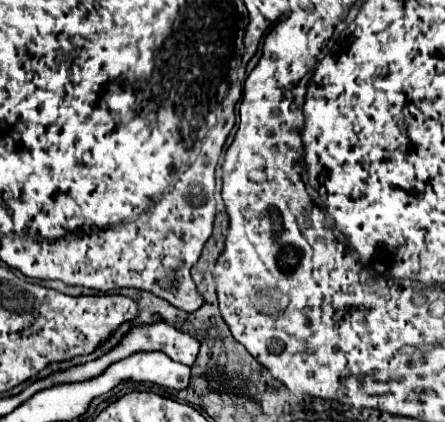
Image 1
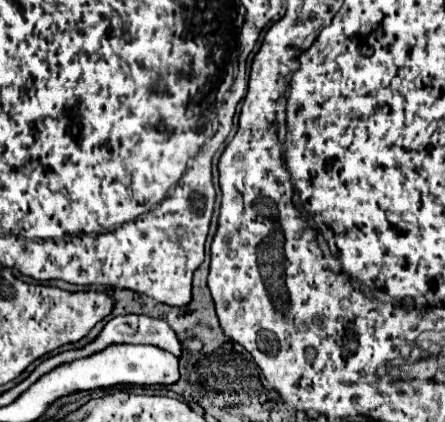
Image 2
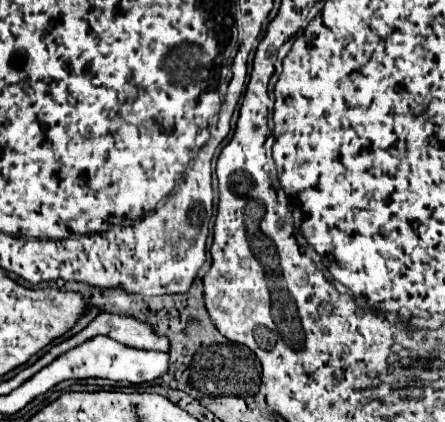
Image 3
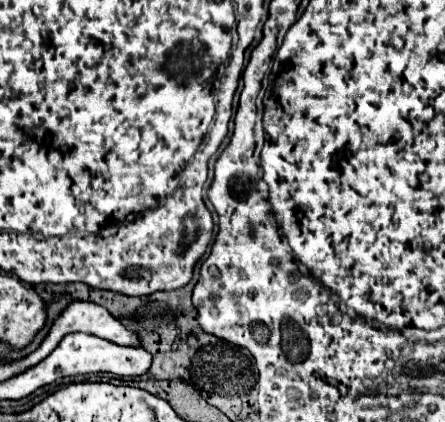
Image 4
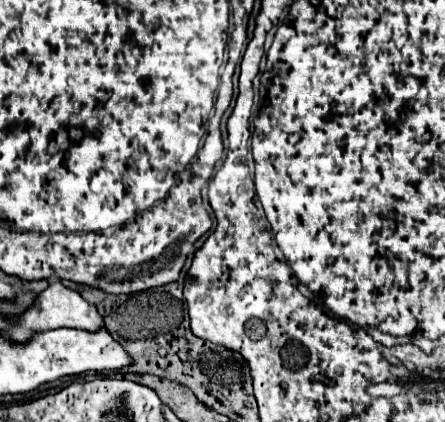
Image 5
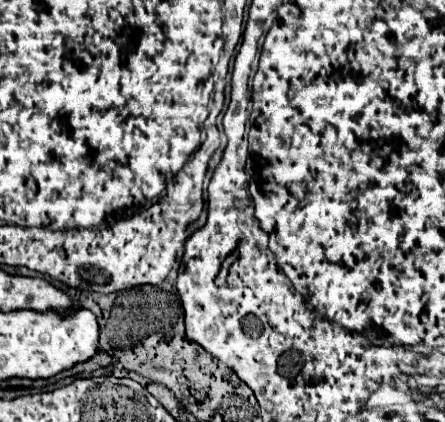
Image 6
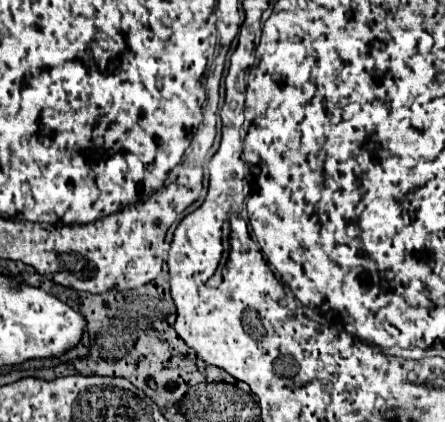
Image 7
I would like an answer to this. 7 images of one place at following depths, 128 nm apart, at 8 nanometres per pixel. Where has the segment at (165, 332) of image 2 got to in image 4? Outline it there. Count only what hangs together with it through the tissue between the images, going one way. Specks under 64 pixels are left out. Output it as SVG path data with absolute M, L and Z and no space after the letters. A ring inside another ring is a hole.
M72 300L54 320L38 348L54 348L62 340L62 336L70 332L94 334L98 338L106 338L122 346L140 346L138 336L126 326L122 326L120 320L114 318L106 308L86 300Z

